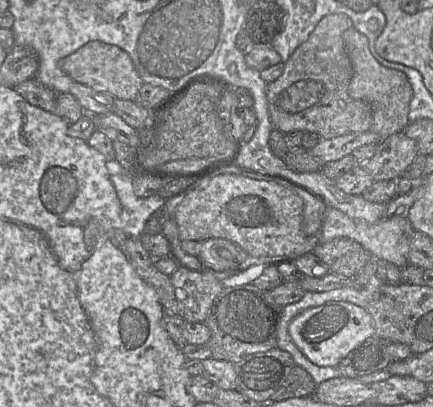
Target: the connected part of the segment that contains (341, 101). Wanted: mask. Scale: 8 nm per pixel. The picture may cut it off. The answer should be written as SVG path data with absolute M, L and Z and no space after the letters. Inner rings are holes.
M344 13L324 16L308 39L290 55L282 74L267 84L266 96L273 129L284 134L297 130L315 132L323 139L370 130L370 104L348 94L353 67L344 48L343 33L350 27L353 27L352 21Z

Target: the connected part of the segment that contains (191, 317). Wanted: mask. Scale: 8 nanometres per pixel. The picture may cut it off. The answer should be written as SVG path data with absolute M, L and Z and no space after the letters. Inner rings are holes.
M179 266L171 275L179 301L179 316L186 322L203 323L223 290L223 283L208 271Z

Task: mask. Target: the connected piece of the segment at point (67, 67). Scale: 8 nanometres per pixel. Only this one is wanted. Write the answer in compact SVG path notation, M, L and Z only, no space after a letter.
M93 40L86 43L74 53L61 59L59 66L74 82L110 94L115 99L135 101L144 84L129 54L118 46L102 41Z

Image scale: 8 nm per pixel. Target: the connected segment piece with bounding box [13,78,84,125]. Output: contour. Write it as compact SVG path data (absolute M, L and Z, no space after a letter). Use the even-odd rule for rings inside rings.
M35 78L26 80L13 89L30 104L63 118L69 125L84 115L82 106L71 93L55 91Z

